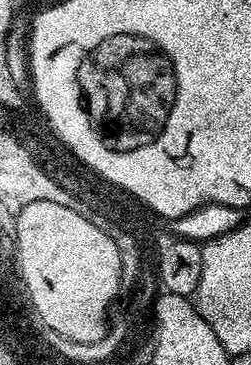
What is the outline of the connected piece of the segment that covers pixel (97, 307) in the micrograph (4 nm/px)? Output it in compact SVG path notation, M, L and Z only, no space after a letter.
M37 201L27 205L16 216L16 245L18 263L23 275L29 306L42 318L41 326L55 330L72 341L99 341L107 333L108 312L114 299L119 294L121 281L120 253L106 232L96 229L85 217L80 217L67 206L56 205L51 201Z

